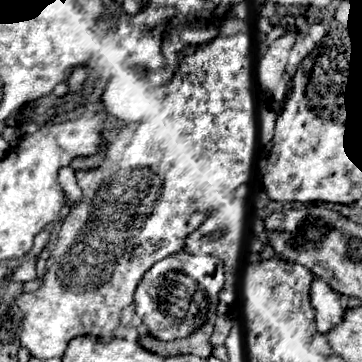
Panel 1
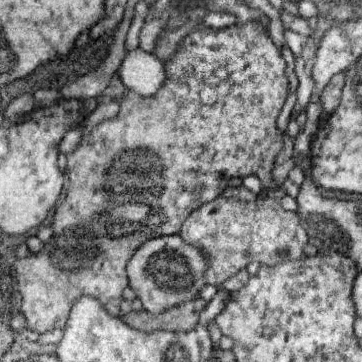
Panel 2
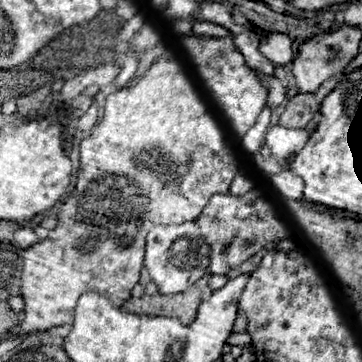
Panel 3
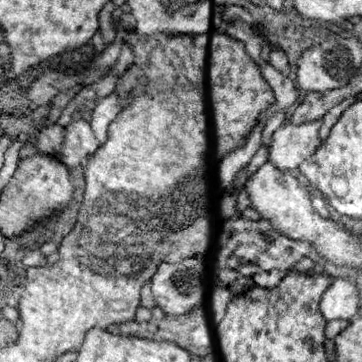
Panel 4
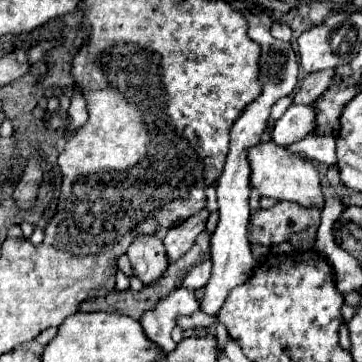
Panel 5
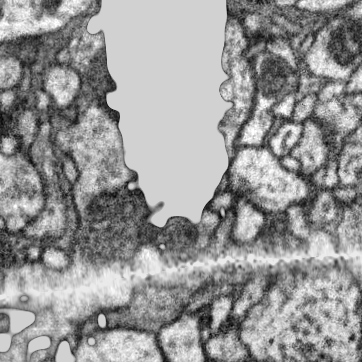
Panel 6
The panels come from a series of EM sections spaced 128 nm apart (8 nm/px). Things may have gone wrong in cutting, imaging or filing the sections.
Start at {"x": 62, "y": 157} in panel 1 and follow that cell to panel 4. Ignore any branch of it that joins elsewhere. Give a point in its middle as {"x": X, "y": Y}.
{"x": 41, "y": 186}

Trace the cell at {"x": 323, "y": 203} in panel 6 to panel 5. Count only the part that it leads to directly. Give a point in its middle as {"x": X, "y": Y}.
{"x": 272, "y": 227}

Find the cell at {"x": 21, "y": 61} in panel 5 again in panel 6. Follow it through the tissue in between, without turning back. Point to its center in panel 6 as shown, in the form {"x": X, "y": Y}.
{"x": 9, "y": 74}

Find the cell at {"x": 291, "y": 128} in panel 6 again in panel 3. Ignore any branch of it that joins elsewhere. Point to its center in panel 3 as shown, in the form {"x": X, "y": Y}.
{"x": 285, "y": 143}

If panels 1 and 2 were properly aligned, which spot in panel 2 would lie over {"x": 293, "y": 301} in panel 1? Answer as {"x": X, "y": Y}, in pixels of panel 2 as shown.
{"x": 338, "y": 294}

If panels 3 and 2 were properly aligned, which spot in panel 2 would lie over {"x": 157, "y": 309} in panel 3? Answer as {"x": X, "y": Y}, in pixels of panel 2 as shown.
{"x": 144, "y": 318}

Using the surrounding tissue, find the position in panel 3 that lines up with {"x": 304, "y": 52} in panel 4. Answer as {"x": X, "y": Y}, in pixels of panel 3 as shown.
{"x": 294, "y": 43}

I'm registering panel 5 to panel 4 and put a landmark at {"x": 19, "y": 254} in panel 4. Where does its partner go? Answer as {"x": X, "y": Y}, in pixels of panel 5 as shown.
{"x": 0, "y": 234}

